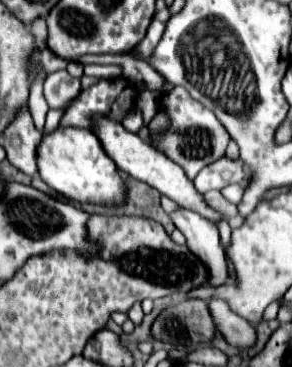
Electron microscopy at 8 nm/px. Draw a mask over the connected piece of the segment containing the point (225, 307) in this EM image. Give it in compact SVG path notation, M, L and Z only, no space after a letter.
M221 298L209 300L209 312L213 316L217 330L227 340L229 346L235 346L237 350L245 350L257 342L255 326L249 320L235 314L225 300Z

